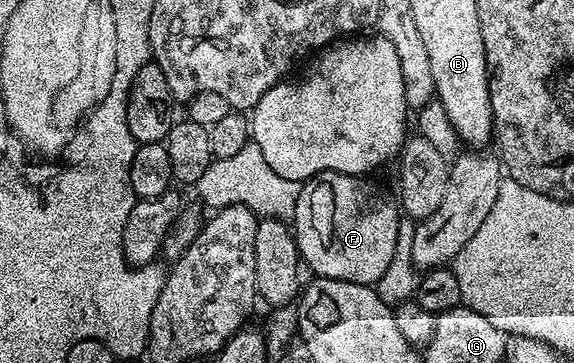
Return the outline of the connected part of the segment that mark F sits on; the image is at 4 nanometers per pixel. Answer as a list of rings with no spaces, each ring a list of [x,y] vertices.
[[[324,171],[322,175],[304,180],[291,226],[297,236],[297,250],[301,252],[304,266],[308,270],[310,267],[314,276],[375,285],[383,273],[387,273],[387,265],[398,258],[397,234],[401,231],[401,223],[397,220],[398,204],[388,203],[383,196],[368,191],[361,183],[364,182],[358,176],[338,171]]]

